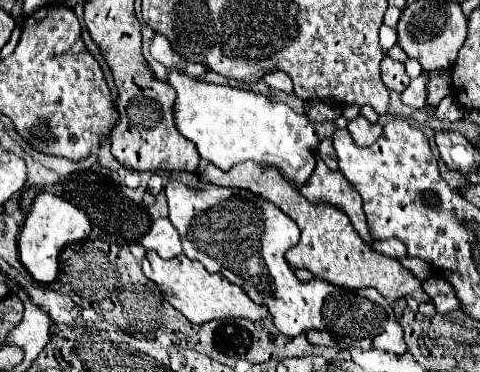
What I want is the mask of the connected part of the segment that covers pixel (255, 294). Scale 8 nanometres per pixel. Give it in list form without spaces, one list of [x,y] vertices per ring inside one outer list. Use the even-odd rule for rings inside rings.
[[[178,181],[166,185],[166,199],[168,199],[168,219],[180,233],[184,255],[188,259],[200,261],[210,273],[220,273],[232,283],[240,285],[258,305],[266,305],[280,333],[296,337],[312,329],[318,329],[330,333],[344,347],[356,347],[362,351],[374,347],[396,355],[406,353],[402,327],[396,321],[390,303],[376,289],[342,289],[322,279],[312,279],[304,283],[294,275],[294,269],[288,265],[284,255],[290,247],[294,247],[300,241],[300,229],[272,201],[266,201],[254,195],[250,189],[242,189],[242,187],[218,187],[214,183],[206,183],[202,187],[188,187]]]

